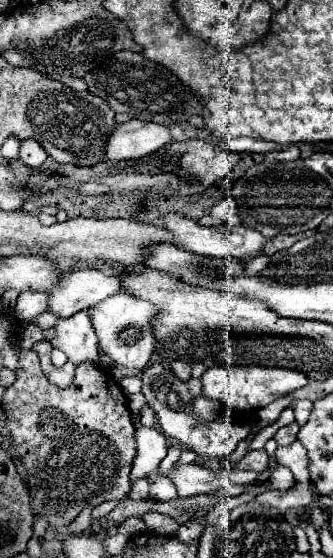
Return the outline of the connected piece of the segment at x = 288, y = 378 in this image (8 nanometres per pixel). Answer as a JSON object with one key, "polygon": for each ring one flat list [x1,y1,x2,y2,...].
{"polygon":[[213,366,209,368,203,376,203,394,215,400,221,400,223,404,227,404,227,414,231,417,225,417,229,421,235,419,235,412,247,412,253,414,259,408,271,404,273,400,277,400,281,394,287,394,291,390,303,388,309,378,305,378,305,374,301,374,299,370,289,370,289,368,267,368,267,366]]}

